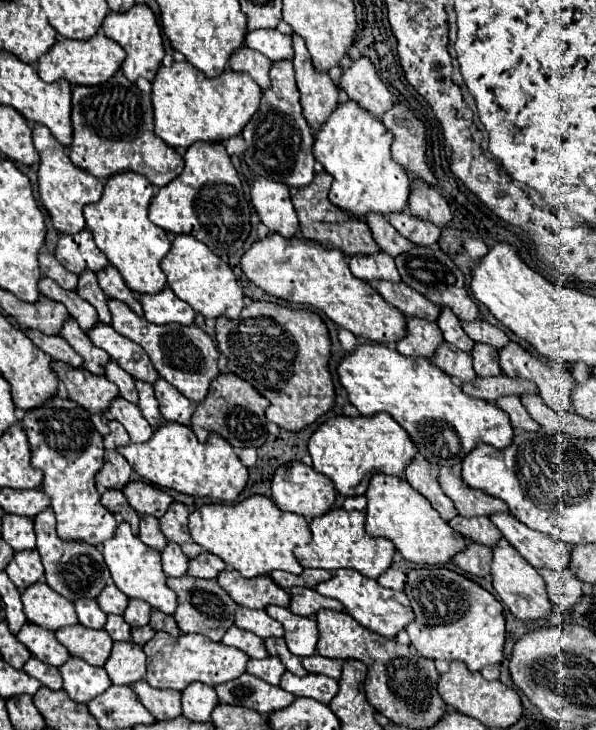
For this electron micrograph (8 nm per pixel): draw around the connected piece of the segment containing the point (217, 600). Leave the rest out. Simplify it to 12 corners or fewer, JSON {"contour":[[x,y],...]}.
{"contour":[[182,575],[178,595],[182,633],[220,641],[238,603],[216,581]]}

